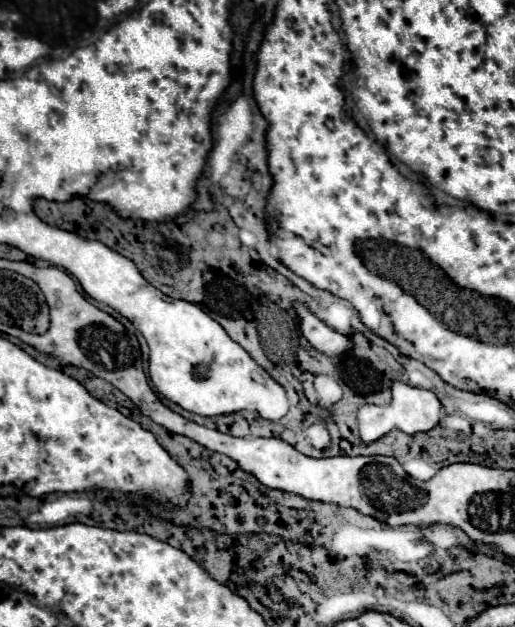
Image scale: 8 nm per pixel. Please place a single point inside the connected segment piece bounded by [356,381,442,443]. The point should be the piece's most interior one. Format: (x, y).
(412, 410)

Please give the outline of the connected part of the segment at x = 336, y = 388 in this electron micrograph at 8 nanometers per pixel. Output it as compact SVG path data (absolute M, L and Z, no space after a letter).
M318 375L314 381L314 387L318 393L318 405L324 409L336 405L342 399L342 387L336 381L332 381L328 375Z

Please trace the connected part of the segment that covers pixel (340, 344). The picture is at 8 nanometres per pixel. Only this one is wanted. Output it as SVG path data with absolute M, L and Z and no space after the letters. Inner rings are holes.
M296 303L296 311L300 315L300 327L302 327L302 333L306 333L306 339L322 353L334 357L334 355L340 355L348 349L352 349L352 343L346 335L340 335L336 331L332 331L330 327L326 327L314 313L310 313L306 309L306 305L302 303Z

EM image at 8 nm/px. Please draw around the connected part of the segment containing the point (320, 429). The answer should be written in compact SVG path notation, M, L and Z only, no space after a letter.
M321 420L314 426L310 426L308 431L306 431L306 437L311 440L312 445L316 449L326 449L331 444L331 437L326 428L326 423L324 420Z

